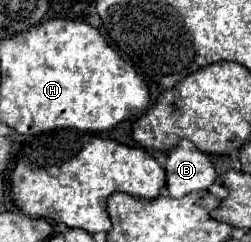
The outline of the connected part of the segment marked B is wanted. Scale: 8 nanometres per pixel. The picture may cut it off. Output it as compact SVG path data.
M180 139L166 155L166 191L174 199L190 191L204 191L218 179L210 157L186 139Z

